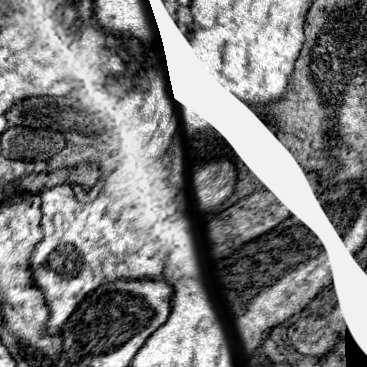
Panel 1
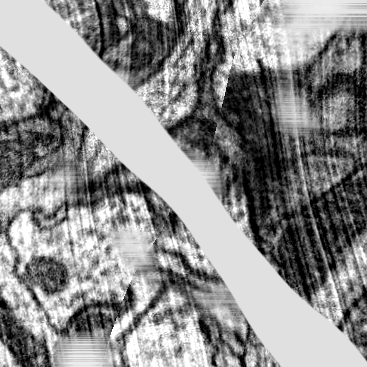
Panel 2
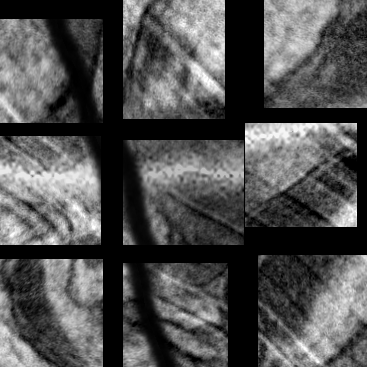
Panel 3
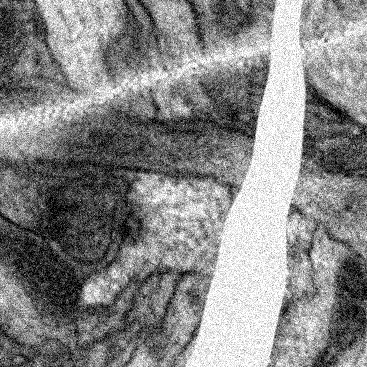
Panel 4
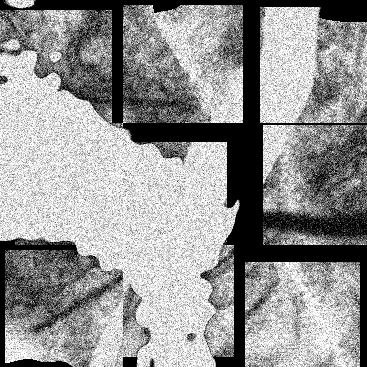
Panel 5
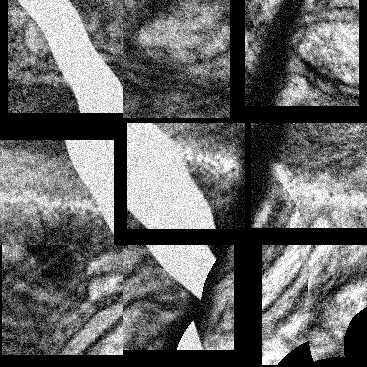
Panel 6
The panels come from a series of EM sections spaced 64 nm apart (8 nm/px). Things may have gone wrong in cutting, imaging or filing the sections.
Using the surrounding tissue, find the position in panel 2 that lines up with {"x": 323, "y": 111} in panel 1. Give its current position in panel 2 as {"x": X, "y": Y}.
{"x": 354, "y": 97}

